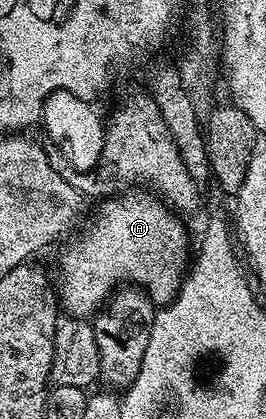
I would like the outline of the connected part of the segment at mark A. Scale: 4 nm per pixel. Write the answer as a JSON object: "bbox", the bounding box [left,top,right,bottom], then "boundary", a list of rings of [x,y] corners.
{"bbox":[60,192,189,319],"boundary":[[[125,192],[120,196],[109,196],[98,206],[101,207],[97,210],[97,222],[91,223],[85,231],[82,229],[61,254],[60,309],[74,318],[88,319],[104,307],[114,290],[126,284],[143,288],[154,303],[172,302],[173,297],[181,290],[181,269],[185,266],[185,253],[189,250],[189,238],[181,223],[184,221],[159,198],[147,192]]]}

